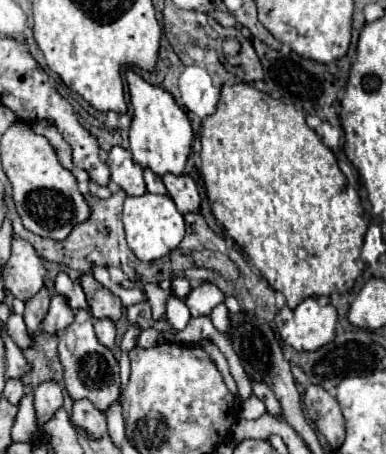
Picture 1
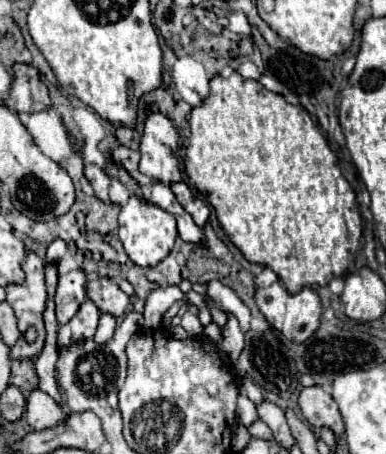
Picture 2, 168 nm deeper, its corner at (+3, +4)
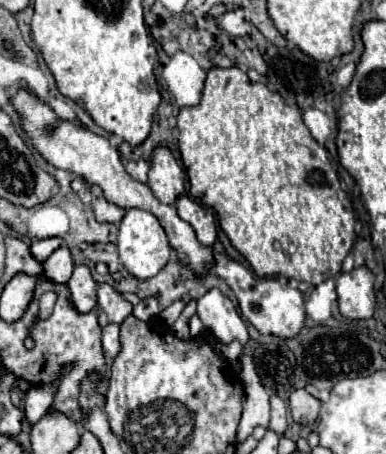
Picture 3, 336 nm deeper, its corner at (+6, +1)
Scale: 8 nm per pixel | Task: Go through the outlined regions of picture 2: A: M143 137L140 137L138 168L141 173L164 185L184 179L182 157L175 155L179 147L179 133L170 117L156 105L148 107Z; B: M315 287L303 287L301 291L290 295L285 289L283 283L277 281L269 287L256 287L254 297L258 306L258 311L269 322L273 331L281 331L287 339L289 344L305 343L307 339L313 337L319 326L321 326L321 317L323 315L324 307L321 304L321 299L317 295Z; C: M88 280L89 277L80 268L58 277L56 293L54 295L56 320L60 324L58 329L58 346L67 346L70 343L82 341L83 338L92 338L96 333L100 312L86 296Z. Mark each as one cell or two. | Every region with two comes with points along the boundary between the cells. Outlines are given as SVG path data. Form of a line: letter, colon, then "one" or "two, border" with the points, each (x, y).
A: one
B: one
C: two, border (87, 300), (67, 322), (60, 325)

